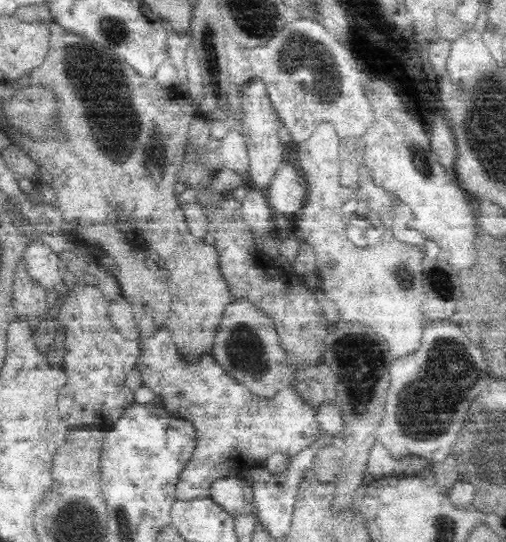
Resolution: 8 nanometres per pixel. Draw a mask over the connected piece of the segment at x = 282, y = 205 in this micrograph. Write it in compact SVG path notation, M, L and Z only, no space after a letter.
M283 164L269 188L267 201L274 210L294 218L307 197L304 176L292 165Z

